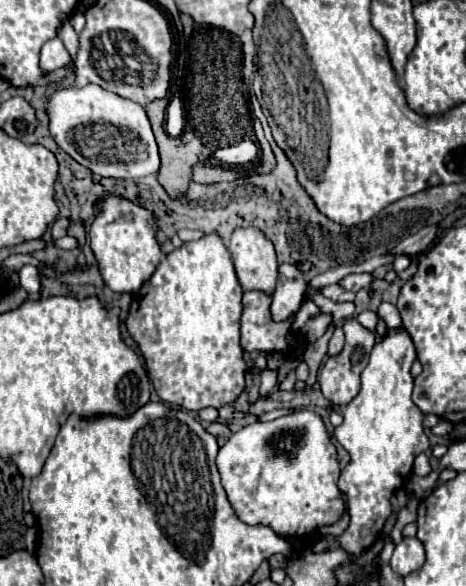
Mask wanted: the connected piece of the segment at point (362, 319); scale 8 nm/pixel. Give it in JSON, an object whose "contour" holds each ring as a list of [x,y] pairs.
{"contour":[[[365,310],[365,312],[361,312],[361,314],[357,314],[357,318],[355,318],[361,326],[365,326],[367,330],[375,330],[375,324],[377,324],[377,312],[369,312],[369,310]]]}

